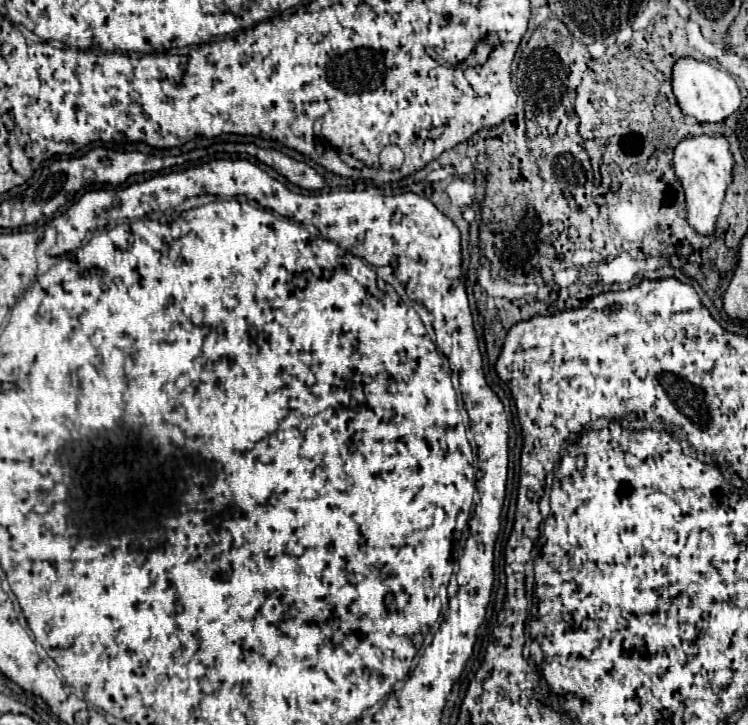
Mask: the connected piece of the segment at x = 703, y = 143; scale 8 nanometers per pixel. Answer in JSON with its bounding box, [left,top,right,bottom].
[674,136,732,236]

